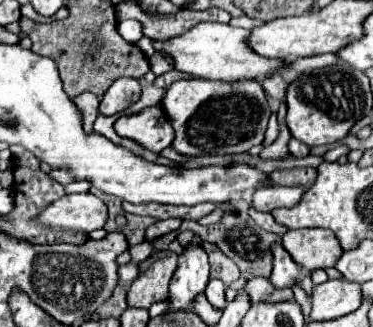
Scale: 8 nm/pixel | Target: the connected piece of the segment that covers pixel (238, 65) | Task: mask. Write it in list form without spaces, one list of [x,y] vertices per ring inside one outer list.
[[[199,23],[189,31],[185,31],[183,35],[177,35],[165,41],[153,41],[153,47],[155,47],[155,53],[169,57],[177,71],[183,71],[201,79],[213,79],[213,81],[259,79],[279,71],[285,65],[285,61],[265,59],[253,53],[251,47],[247,47],[247,37],[249,37],[247,29],[237,29],[225,23]]]

